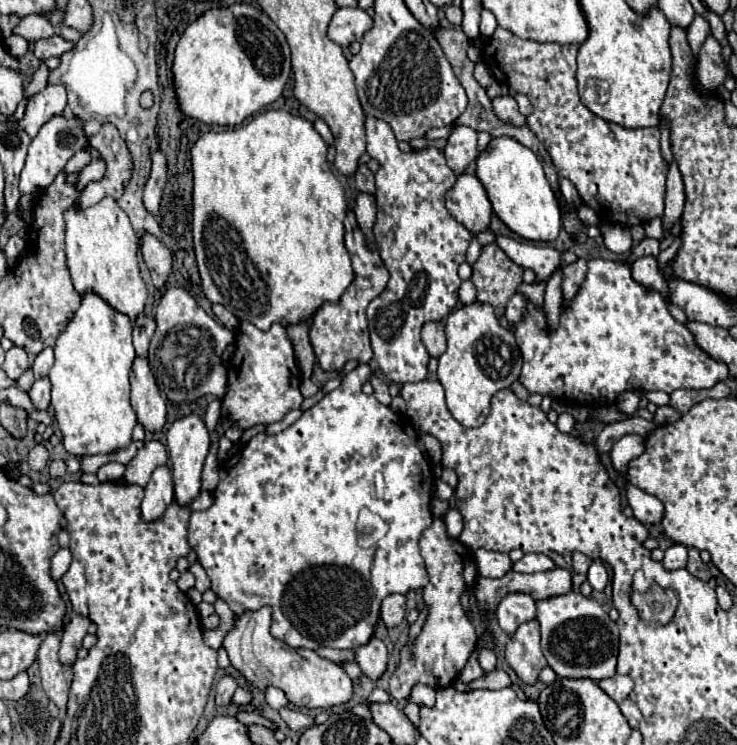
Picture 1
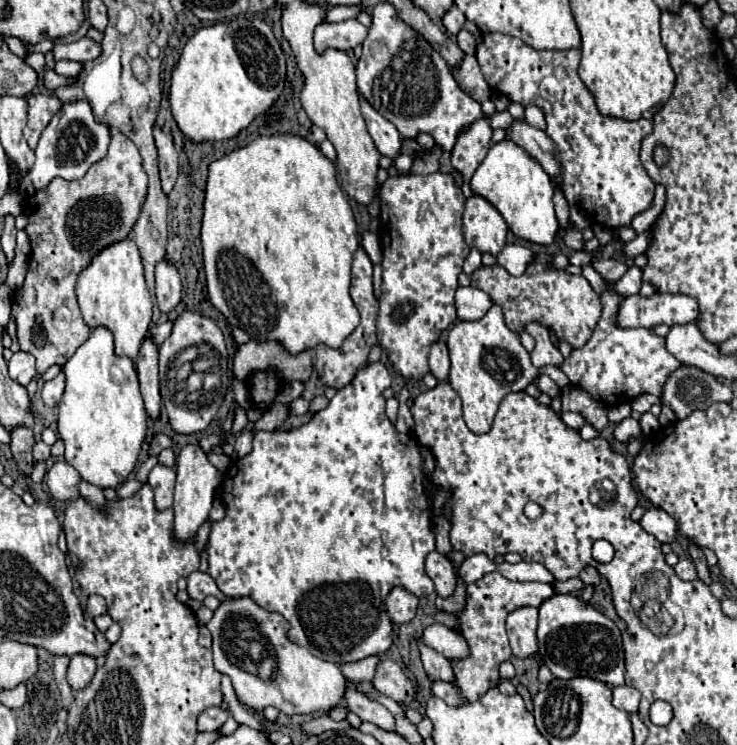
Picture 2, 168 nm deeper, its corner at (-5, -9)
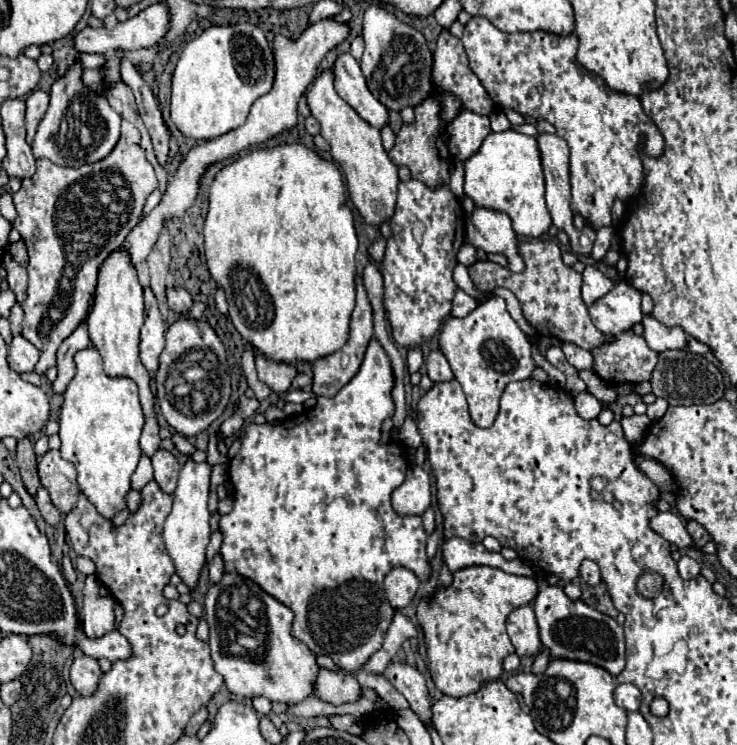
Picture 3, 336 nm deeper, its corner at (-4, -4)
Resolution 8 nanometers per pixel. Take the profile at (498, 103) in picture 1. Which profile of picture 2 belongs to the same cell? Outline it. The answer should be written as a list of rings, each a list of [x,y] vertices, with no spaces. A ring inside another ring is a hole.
[[[515,119],[505,131],[511,141],[515,141],[519,147],[523,147],[531,157],[535,157],[541,163],[541,167],[549,173],[551,179],[559,181],[561,167],[559,167],[559,161],[555,155],[555,145],[547,137],[545,131],[533,129],[523,119]]]

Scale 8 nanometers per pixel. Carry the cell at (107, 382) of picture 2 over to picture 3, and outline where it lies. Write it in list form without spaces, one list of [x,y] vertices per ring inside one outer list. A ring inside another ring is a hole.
[[[94,346],[76,352],[74,360],[78,372],[64,392],[60,410],[60,454],[76,466],[82,494],[96,506],[100,516],[112,520],[126,508],[130,476],[142,454],[138,440],[144,426],[144,414],[138,400],[138,388],[130,378],[108,378]]]

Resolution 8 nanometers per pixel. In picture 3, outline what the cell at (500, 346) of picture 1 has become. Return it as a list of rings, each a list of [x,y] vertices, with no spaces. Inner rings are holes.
[[[492,296],[490,300],[482,302],[464,318],[450,316],[442,324],[438,344],[440,352],[446,356],[456,380],[460,382],[466,394],[472,422],[480,428],[488,428],[494,424],[504,388],[510,382],[530,378],[536,366],[530,354],[532,346],[526,334],[518,328],[518,324],[506,310],[506,302],[498,296]]]

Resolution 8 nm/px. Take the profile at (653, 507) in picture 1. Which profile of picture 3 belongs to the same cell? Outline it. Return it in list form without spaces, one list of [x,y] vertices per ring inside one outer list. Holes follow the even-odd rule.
[[[658,512],[652,520],[650,520],[652,530],[656,530],[658,534],[662,534],[668,542],[676,544],[678,548],[690,548],[694,546],[692,536],[688,534],[684,520],[680,516],[676,516],[674,512]]]

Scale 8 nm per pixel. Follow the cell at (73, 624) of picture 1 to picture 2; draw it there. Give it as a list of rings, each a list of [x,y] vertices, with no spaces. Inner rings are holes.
[[[77,653],[71,657],[71,663],[67,667],[67,683],[73,691],[83,689],[95,675],[95,659],[91,655]]]

